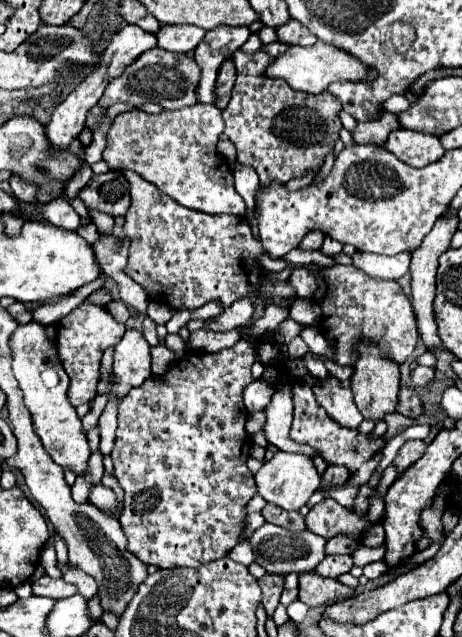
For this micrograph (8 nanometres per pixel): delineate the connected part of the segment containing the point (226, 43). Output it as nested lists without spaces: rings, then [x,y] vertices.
[[[220,25],[206,31],[202,43],[194,49],[194,59],[202,69],[200,85],[198,85],[198,101],[214,103],[214,85],[220,65],[232,57],[236,49],[240,49],[250,37],[248,27],[230,27]]]

